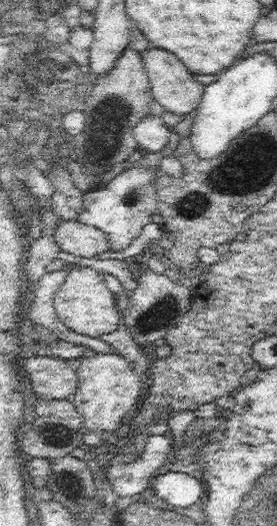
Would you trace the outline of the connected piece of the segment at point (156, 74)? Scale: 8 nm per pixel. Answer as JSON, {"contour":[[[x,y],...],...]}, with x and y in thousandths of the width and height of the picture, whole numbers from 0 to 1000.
{"contour":[[[570,89],[531,91],[509,105],[538,146],[552,188],[570,192],[596,211],[617,211],[653,222],[664,217],[704,211],[722,196],[740,162],[693,148],[693,139],[679,135],[671,124],[628,101]]]}

